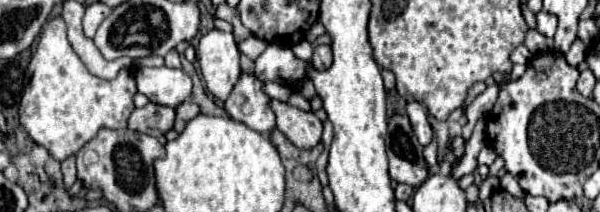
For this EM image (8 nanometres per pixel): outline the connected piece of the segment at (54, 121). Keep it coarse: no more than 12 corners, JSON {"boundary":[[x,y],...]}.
{"boundary":[[50,18],[20,102],[28,136],[62,162],[126,128],[134,72],[94,76]]}

